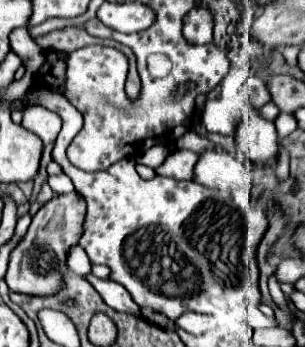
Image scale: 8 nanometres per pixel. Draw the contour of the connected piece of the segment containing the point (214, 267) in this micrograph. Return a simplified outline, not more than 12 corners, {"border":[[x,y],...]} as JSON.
{"border":[[134,158],[84,172],[80,246],[140,308],[176,320],[260,304],[268,218],[250,182],[144,180]]}

